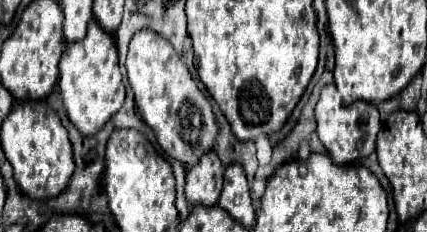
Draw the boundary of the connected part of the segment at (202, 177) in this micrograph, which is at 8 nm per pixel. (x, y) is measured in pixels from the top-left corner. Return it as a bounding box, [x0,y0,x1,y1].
[185,154,225,206]

